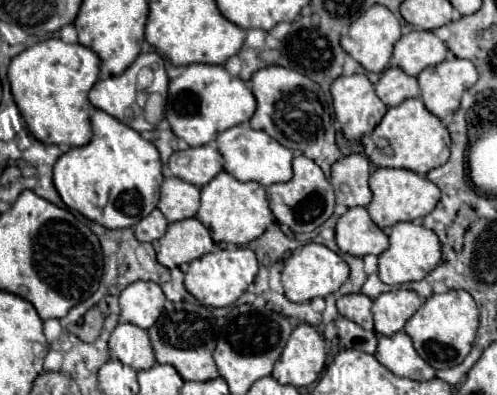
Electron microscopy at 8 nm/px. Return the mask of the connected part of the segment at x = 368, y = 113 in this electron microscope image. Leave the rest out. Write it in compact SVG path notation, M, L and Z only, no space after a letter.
M366 75L338 77L330 93L336 119L342 123L342 131L348 139L368 135L388 109L374 93L374 83Z

